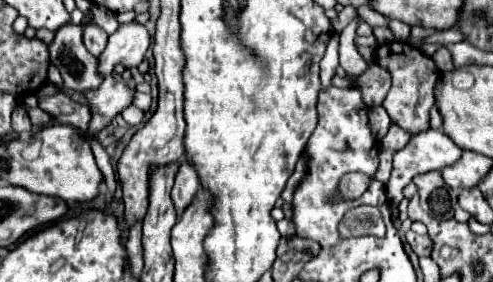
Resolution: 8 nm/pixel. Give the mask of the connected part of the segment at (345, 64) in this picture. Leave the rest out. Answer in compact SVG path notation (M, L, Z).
M354 18L352 24L348 24L340 34L340 66L346 70L348 76L358 76L368 66L354 46L354 30L358 28L358 22L360 20Z

